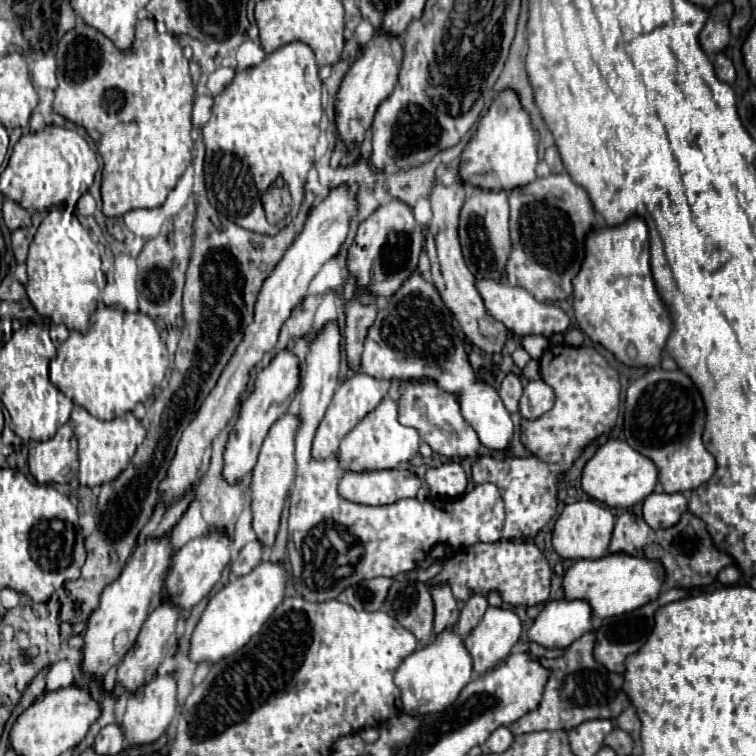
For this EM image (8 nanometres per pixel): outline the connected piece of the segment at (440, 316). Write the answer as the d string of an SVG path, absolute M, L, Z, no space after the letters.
M413 274L401 290L389 300L387 308L377 312L371 324L365 350L361 354L361 368L365 374L383 380L411 380L411 378L433 378L443 390L459 394L461 414L473 426L483 446L495 452L507 452L513 440L511 414L503 406L497 390L477 380L473 366L463 350L463 336L453 324L451 312L441 302L439 292L433 284Z

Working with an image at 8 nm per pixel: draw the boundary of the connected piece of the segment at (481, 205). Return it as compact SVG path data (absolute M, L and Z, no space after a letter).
M473 190L469 198L465 200L465 206L461 208L459 238L461 238L465 262L475 278L489 278L493 282L505 282L505 262L511 254L507 192Z

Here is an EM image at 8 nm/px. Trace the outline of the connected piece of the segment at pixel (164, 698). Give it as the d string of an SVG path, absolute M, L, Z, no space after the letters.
M167 674L167 676L155 676L149 684L145 684L141 690L137 690L129 698L127 712L121 722L121 730L123 730L123 736L129 746L147 746L147 744L157 742L165 734L165 730L177 710L175 694L177 694L175 678L173 678L173 674Z

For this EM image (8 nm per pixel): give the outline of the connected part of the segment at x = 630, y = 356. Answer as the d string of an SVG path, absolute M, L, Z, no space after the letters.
M641 218L589 234L585 262L573 280L573 308L579 328L625 366L655 368L661 364L673 320L657 292L649 264L649 234Z

